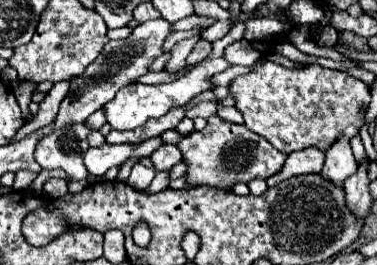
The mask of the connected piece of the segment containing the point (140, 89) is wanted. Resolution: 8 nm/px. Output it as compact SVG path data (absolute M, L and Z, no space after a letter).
M219 57L219 59L209 59L209 61L203 61L199 65L195 65L189 73L181 75L179 79L171 81L171 83L163 83L163 85L141 85L141 83L135 83L135 85L127 85L123 87L113 101L109 101L103 109L105 109L105 115L107 115L107 123L117 129L117 131L125 131L125 129L135 129L135 127L141 127L145 121L149 119L157 119L157 117L163 117L167 111L171 111L173 107L183 107L187 105L191 99L195 99L199 93L207 91L207 89L213 89L213 83L211 83L211 77L225 71L229 67L229 63Z

